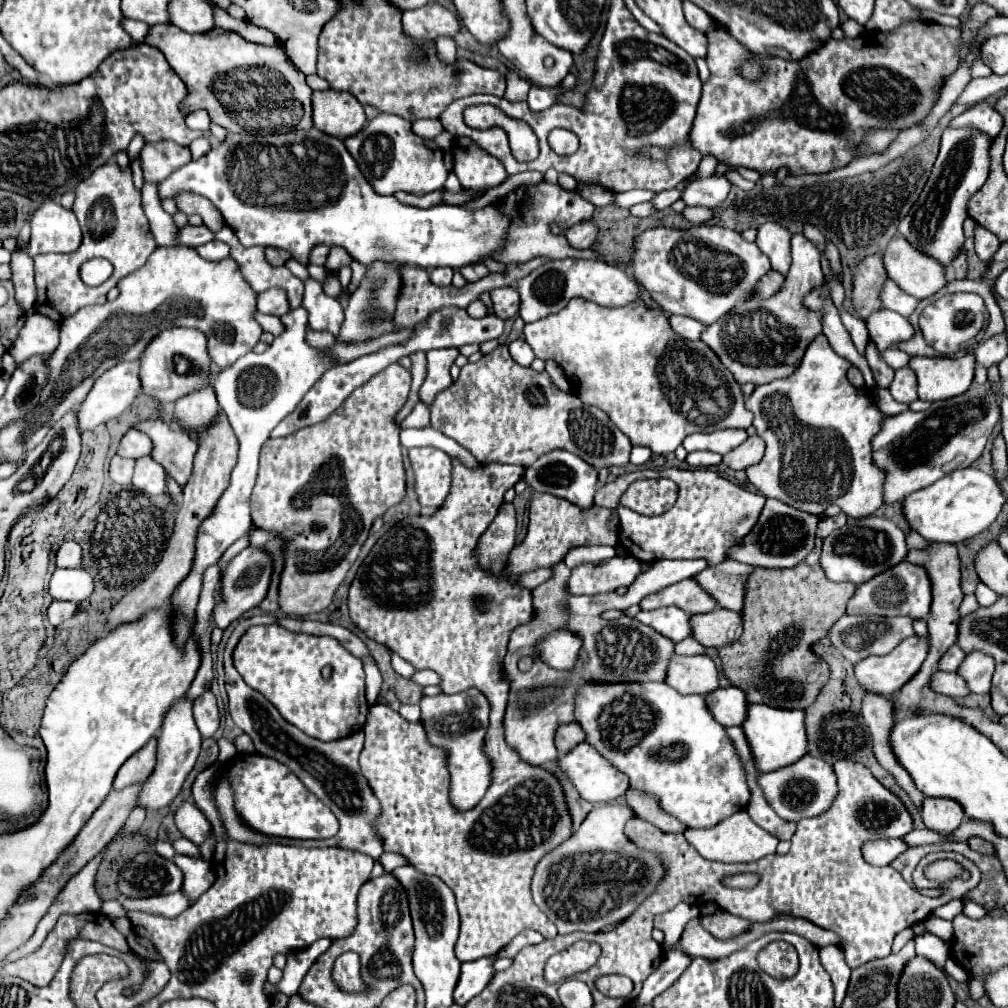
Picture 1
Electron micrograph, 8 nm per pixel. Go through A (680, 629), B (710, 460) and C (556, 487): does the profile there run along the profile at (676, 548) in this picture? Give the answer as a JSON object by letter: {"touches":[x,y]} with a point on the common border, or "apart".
{"A":"apart","B":{"touches":[702,467]},"C":{"touches":[594,494]}}

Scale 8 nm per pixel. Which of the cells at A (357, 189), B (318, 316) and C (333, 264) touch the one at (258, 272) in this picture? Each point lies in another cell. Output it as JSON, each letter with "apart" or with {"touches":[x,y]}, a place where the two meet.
{"A":{"touches":[239,239]},"B":{"touches":[303,293]},"C":"apart"}

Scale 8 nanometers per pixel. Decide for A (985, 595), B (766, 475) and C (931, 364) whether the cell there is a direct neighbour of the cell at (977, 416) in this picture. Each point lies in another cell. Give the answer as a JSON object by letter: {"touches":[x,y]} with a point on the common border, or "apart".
{"A":"apart","B":{"touches":[875,463]},"C":{"touches":[951,397]}}

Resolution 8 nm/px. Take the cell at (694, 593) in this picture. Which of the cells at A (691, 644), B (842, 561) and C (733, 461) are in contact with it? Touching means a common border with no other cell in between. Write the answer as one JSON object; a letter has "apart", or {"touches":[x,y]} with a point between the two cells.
{"A":"apart","B":"apart","C":"apart"}

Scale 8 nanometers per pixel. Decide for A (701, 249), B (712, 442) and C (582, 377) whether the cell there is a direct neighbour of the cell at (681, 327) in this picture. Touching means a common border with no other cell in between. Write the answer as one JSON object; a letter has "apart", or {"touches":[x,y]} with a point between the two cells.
{"A":{"touches":[690,317]},"B":"apart","C":{"touches":[678,334]}}

